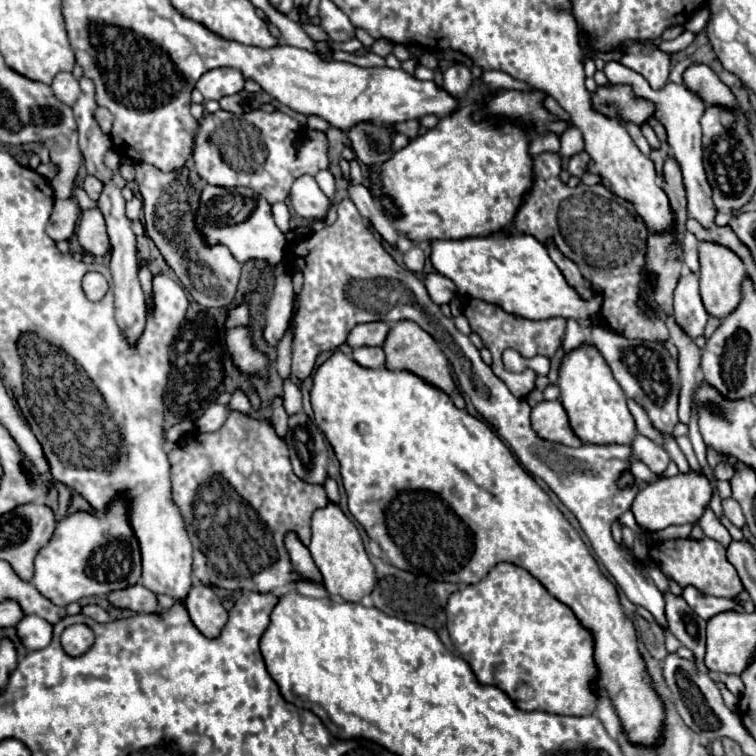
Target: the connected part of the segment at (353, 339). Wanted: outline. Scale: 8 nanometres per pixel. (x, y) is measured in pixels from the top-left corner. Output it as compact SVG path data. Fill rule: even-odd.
M375 322L375 324L357 324L349 338L347 344L351 348L359 348L359 346L383 346L387 332L389 332L389 324L383 322Z

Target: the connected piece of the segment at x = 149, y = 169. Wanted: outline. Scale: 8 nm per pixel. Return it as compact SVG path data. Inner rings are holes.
M139 162L137 184L145 212L145 232L159 248L167 266L177 274L185 290L205 308L227 308L233 304L237 284L241 276L241 264L231 256L223 244L203 244L203 236L195 228L195 208L199 208L199 196L207 182L191 168L183 166L175 172L161 172L151 164Z

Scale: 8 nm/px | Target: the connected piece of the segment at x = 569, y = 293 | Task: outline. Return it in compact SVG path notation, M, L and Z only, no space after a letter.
M497 232L485 238L463 240L433 240L431 264L445 278L453 280L465 298L479 298L489 304L501 306L509 314L527 320L547 318L597 318L601 296L593 294L589 300L579 300L577 292L565 282L561 270L549 258L547 248L533 236L515 232Z

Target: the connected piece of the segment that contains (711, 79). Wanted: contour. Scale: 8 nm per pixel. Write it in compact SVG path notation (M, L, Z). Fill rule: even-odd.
M693 62L685 72L683 72L683 82L687 88L691 88L695 94L703 98L703 102L709 104L719 104L725 108L735 108L737 100L733 92L717 78L717 74L699 62Z

